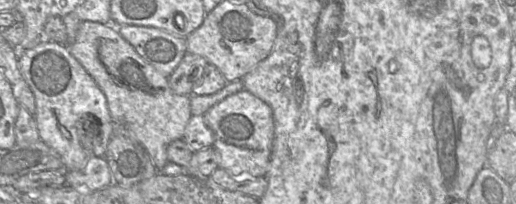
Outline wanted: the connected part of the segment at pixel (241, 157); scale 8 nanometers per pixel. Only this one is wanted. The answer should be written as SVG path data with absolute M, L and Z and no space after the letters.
M246 89L212 106L204 119L214 134L213 149L220 168L233 176L263 176L269 169L275 128L271 107Z

